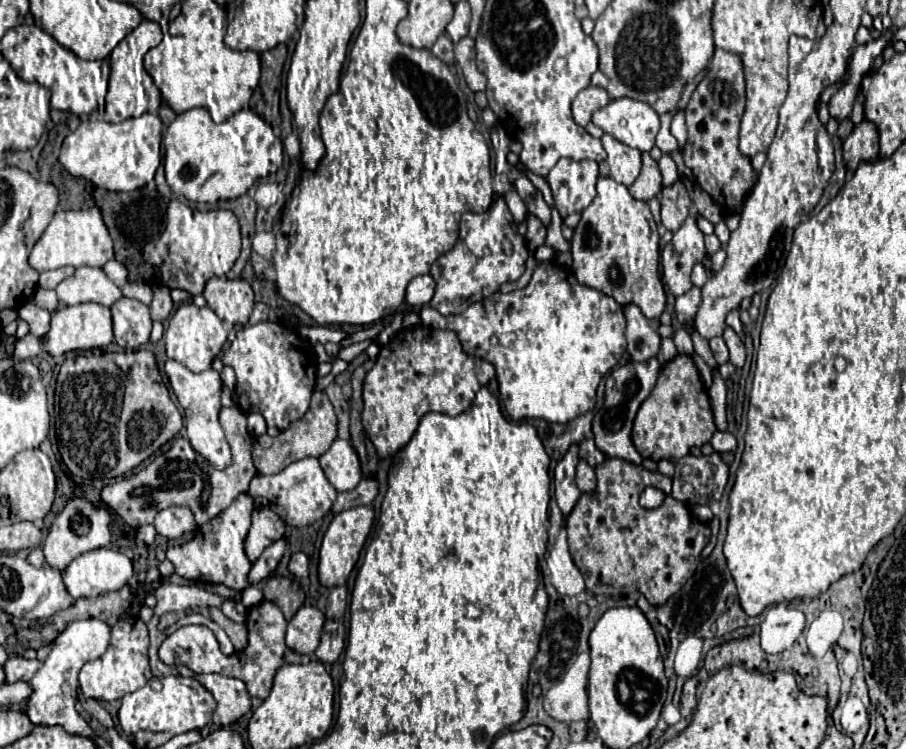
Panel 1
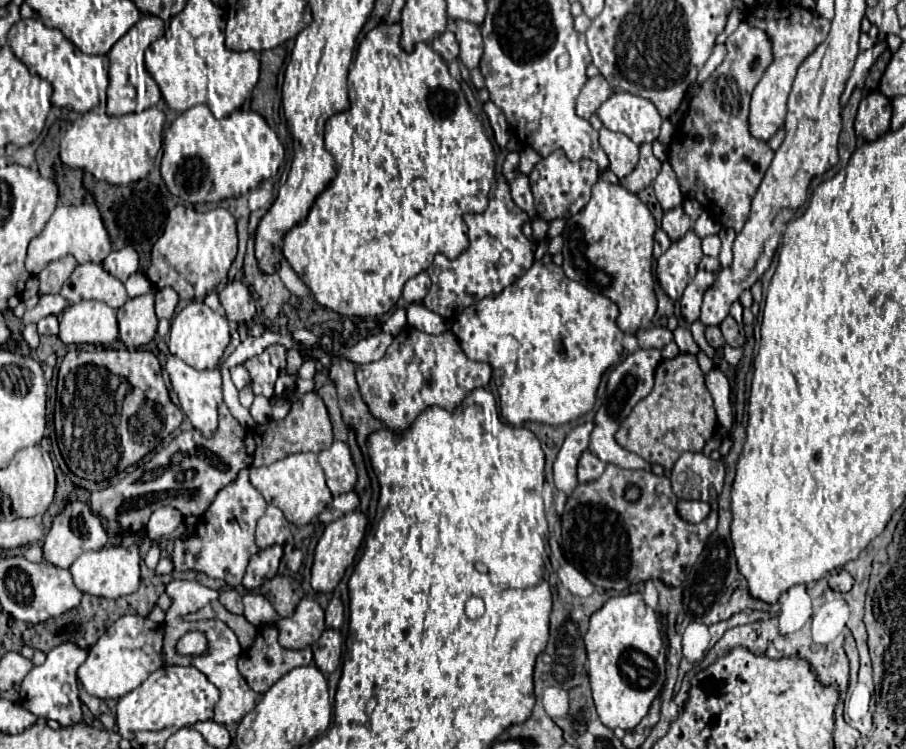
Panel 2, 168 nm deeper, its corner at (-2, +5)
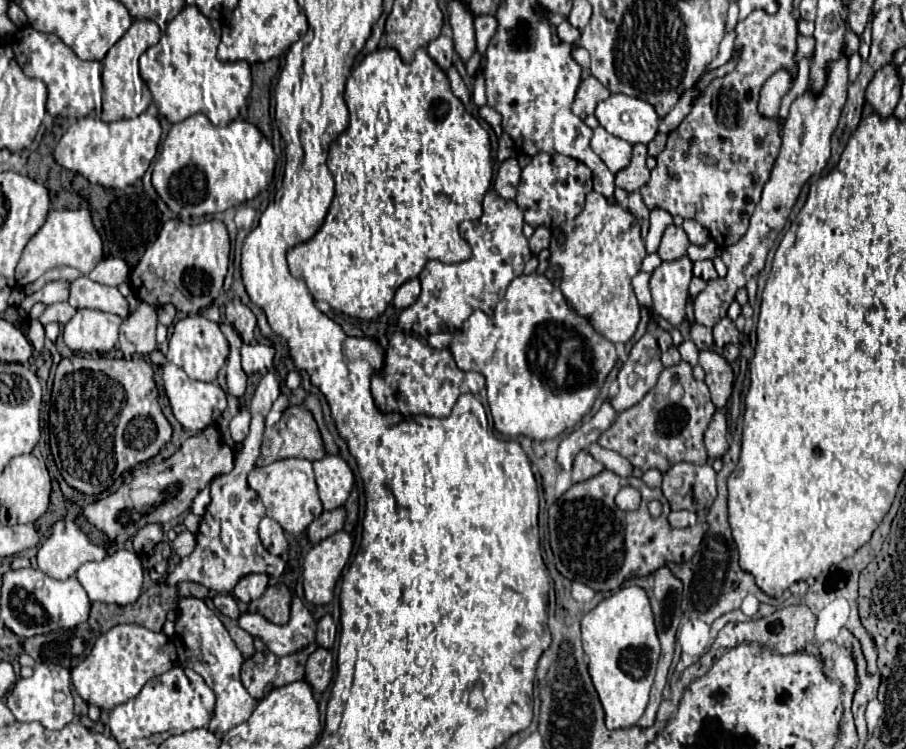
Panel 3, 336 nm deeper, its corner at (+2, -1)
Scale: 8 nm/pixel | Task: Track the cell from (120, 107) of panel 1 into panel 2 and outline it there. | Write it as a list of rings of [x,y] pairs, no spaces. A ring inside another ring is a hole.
[[[150,14],[142,16],[108,52],[110,58],[110,86],[107,89],[106,112],[110,116],[140,113],[161,99],[161,92],[145,67],[146,48],[164,34],[164,22]]]

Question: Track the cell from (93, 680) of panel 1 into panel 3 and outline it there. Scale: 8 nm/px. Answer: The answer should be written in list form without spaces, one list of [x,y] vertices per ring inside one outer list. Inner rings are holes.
[[[118,624],[102,634],[92,652],[72,668],[72,684],[88,704],[100,710],[112,710],[134,698],[150,678],[174,668],[176,660],[178,654],[168,636],[138,624]]]

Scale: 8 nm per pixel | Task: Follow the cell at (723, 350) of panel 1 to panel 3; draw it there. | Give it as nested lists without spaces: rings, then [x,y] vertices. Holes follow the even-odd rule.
[[[692,324],[690,338],[698,346],[698,350],[710,350],[712,344],[714,344],[714,340],[712,340],[712,328],[702,326],[702,324]]]

